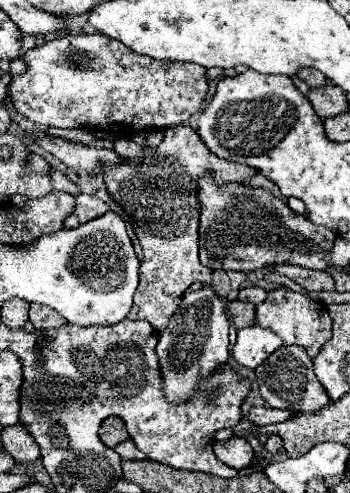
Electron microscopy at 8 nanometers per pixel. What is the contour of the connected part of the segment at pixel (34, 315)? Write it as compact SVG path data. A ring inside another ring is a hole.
M30 304L30 322L34 324L36 330L48 330L66 324L66 320L56 310L44 304Z

